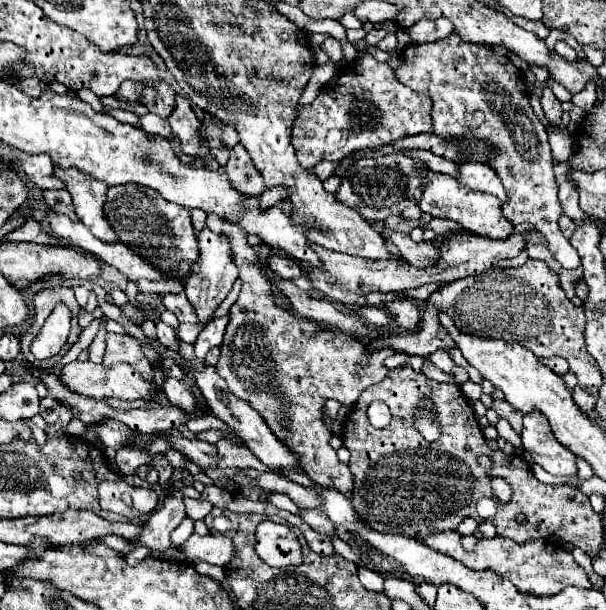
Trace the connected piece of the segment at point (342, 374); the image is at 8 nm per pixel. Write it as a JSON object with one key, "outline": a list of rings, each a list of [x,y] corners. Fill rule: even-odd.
{"outline":[[[208,216],[208,228],[216,232],[224,232],[230,238],[230,254],[234,264],[240,270],[240,282],[242,290],[236,300],[236,304],[230,308],[230,322],[224,332],[224,340],[220,344],[220,360],[216,364],[218,374],[228,382],[228,388],[232,394],[238,398],[246,400],[260,412],[260,416],[266,420],[270,426],[272,434],[290,450],[298,456],[300,466],[306,470],[306,474],[318,482],[320,486],[334,488],[342,492],[348,500],[352,498],[352,488],[354,488],[354,476],[348,468],[348,464],[342,464],[336,456],[336,450],[330,446],[332,432],[324,426],[322,422],[322,404],[328,398],[334,398],[338,402],[346,402],[348,406],[354,406],[360,392],[366,390],[372,384],[378,384],[382,378],[386,378],[388,368],[384,368],[384,358],[386,352],[372,352],[366,354],[366,342],[358,340],[352,334],[346,334],[342,330],[328,330],[320,328],[314,320],[306,320],[298,314],[288,314],[282,312],[280,308],[274,308],[274,302],[270,300],[272,296],[272,282],[260,268],[260,260],[256,252],[248,246],[246,242],[246,230],[240,228],[238,224],[222,222],[218,216]]]}

